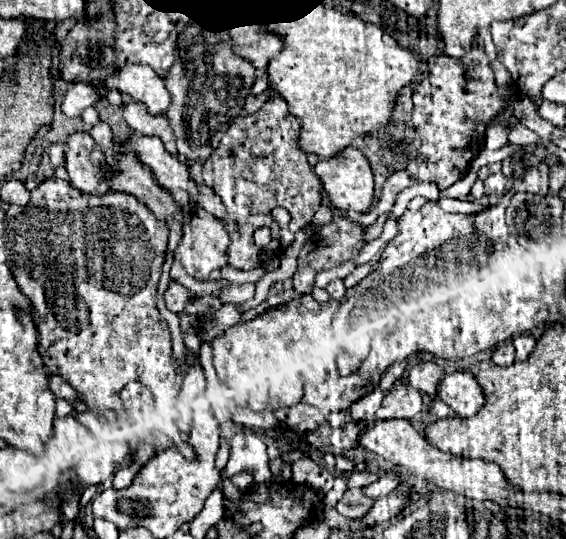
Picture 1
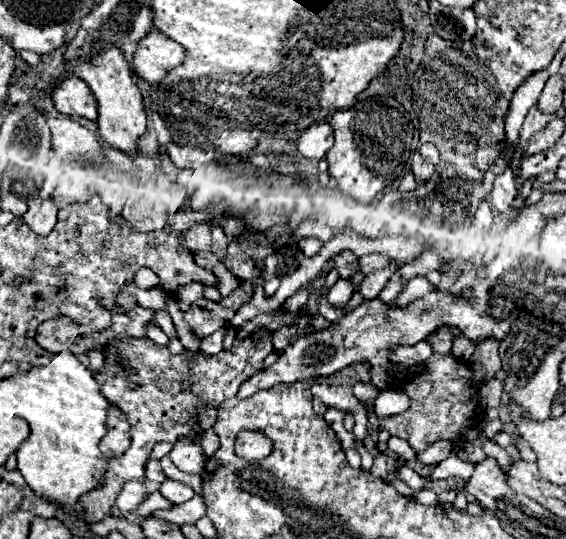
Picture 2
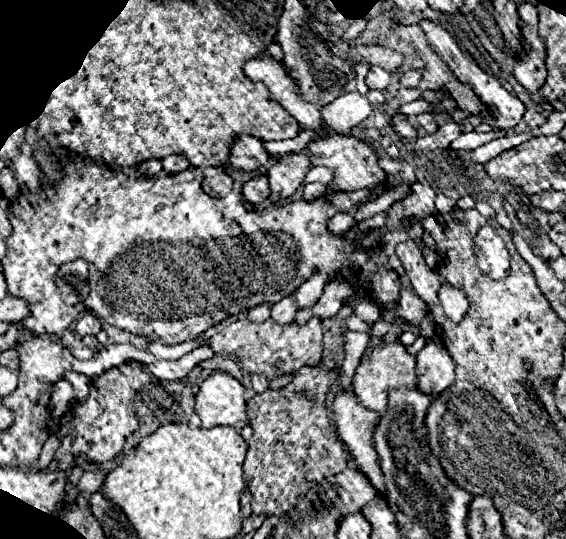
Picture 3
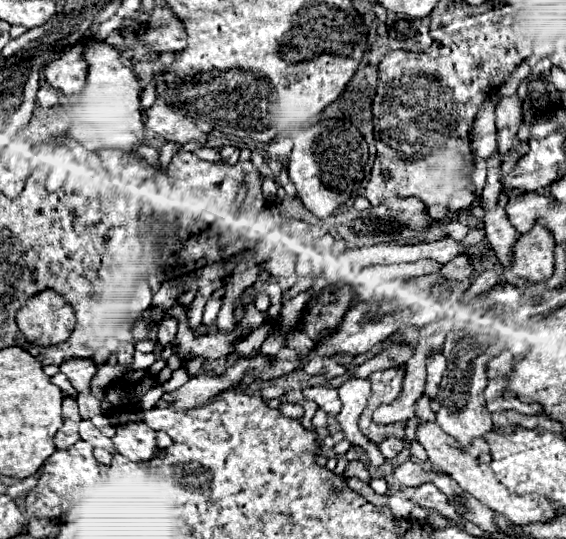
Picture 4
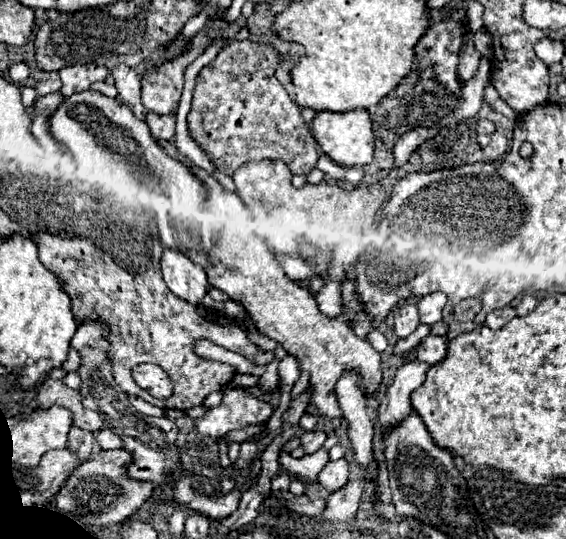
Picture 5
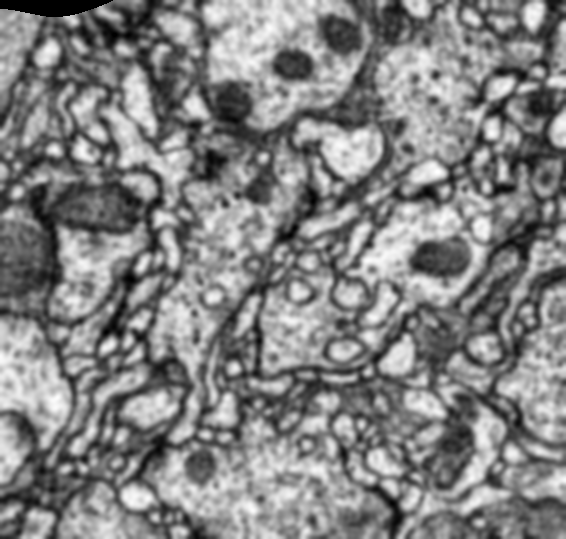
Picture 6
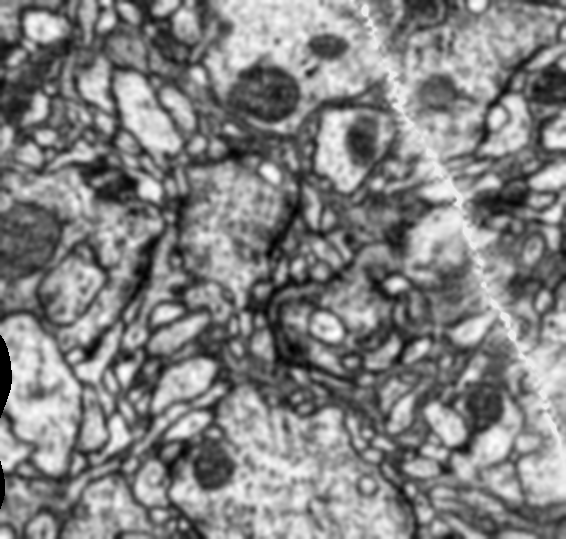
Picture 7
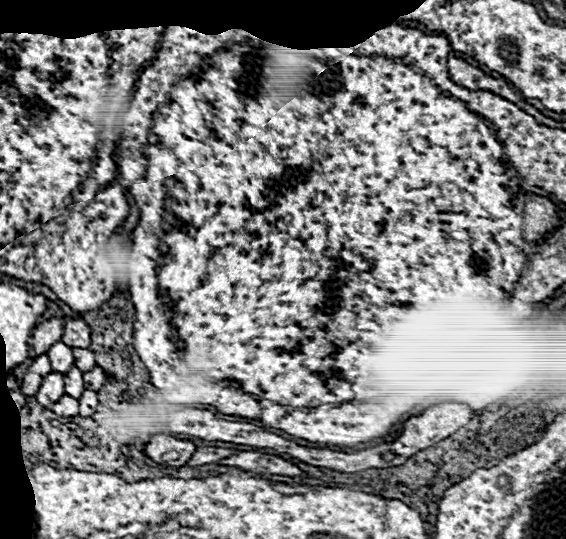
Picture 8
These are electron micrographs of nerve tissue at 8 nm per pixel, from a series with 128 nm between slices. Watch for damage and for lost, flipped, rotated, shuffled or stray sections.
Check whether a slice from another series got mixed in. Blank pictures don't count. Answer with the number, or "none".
8

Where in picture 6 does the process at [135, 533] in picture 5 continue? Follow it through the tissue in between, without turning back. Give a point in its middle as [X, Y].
[136, 497]

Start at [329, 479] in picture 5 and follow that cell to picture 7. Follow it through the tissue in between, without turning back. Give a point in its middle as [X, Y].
[422, 468]

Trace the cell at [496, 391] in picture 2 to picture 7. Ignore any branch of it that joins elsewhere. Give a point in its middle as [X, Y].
[471, 330]

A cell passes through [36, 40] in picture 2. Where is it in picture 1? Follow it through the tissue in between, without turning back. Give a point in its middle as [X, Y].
[78, 97]

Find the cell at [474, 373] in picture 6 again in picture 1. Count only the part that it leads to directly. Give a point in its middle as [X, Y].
[426, 376]

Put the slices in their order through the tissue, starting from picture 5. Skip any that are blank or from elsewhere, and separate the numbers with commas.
5, 3, 1, 6, 7, 4, 2

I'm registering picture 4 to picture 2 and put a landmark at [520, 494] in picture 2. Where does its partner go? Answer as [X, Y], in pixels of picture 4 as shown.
[476, 494]

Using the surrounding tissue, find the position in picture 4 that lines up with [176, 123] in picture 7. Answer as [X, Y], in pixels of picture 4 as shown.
[158, 123]

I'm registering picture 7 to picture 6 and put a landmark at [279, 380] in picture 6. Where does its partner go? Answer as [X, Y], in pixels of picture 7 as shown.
[284, 380]

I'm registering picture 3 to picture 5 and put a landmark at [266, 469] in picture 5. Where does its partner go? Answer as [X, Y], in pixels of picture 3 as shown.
[435, 116]

